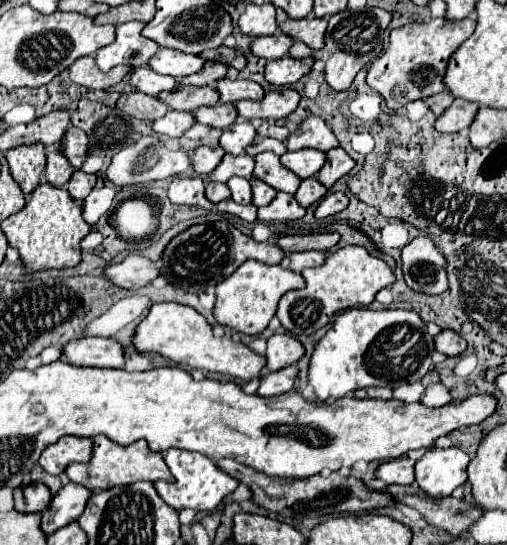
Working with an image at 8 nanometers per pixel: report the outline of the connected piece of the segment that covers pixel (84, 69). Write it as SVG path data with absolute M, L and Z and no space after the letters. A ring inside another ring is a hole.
M81 57L69 67L69 77L73 83L87 87L87 89L109 89L117 85L127 73L131 73L131 67L119 65L111 71L99 71L93 57Z

